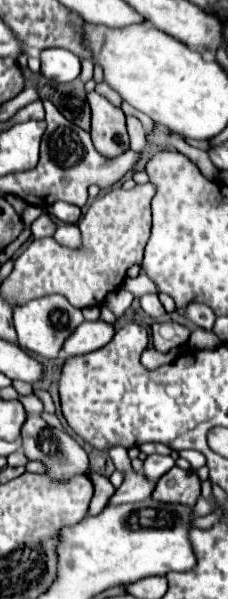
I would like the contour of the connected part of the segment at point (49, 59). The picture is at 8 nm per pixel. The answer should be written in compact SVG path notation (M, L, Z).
M66 48L42 50L42 74L48 80L72 82L80 74L80 58Z

